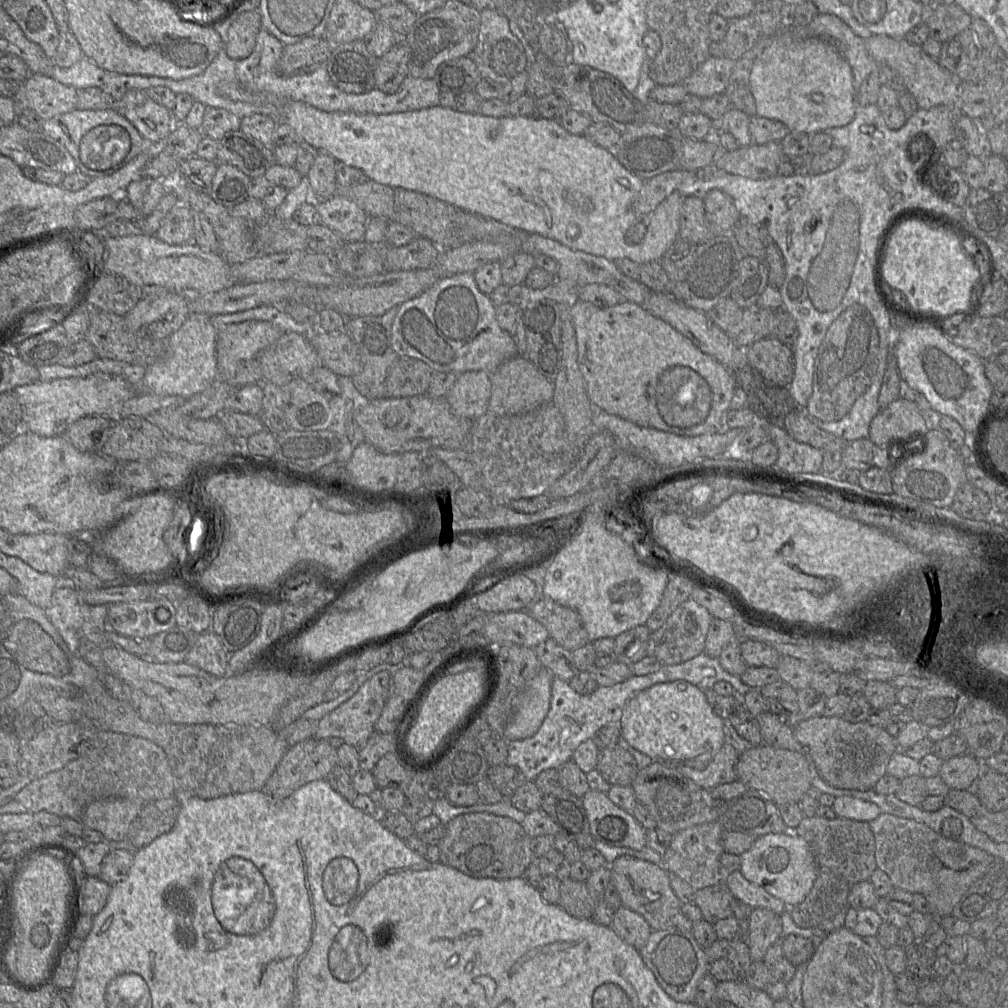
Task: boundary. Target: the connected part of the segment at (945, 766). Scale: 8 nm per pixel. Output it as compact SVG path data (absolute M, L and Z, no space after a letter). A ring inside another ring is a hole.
M967 752L944 760L938 775L950 789L967 790L983 770L983 762Z

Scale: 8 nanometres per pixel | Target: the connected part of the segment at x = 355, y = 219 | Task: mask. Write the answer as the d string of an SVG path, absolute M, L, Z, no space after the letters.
M343 194L317 201L317 221L334 231L346 243L362 241L369 215Z

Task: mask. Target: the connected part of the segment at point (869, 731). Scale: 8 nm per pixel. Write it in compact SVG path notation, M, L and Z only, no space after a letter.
M815 716L803 719L793 731L816 766L821 780L830 787L847 790L873 790L876 783L887 774L886 768L898 751L895 737L885 727L867 721L852 723L843 716Z

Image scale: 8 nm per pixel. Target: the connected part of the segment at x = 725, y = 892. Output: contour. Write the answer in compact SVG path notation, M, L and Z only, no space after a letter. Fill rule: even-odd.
M722 883L697 890L694 894L694 904L701 910L702 919L715 924L732 915L732 897L728 888Z

